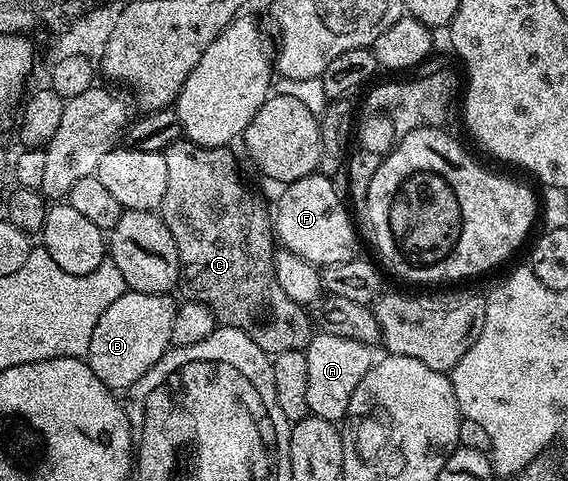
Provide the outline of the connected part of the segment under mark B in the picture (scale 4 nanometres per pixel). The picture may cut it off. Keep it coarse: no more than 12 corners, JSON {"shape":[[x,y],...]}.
{"shape":[[125,291],[86,360],[108,389],[131,389],[172,345],[177,302]]}

